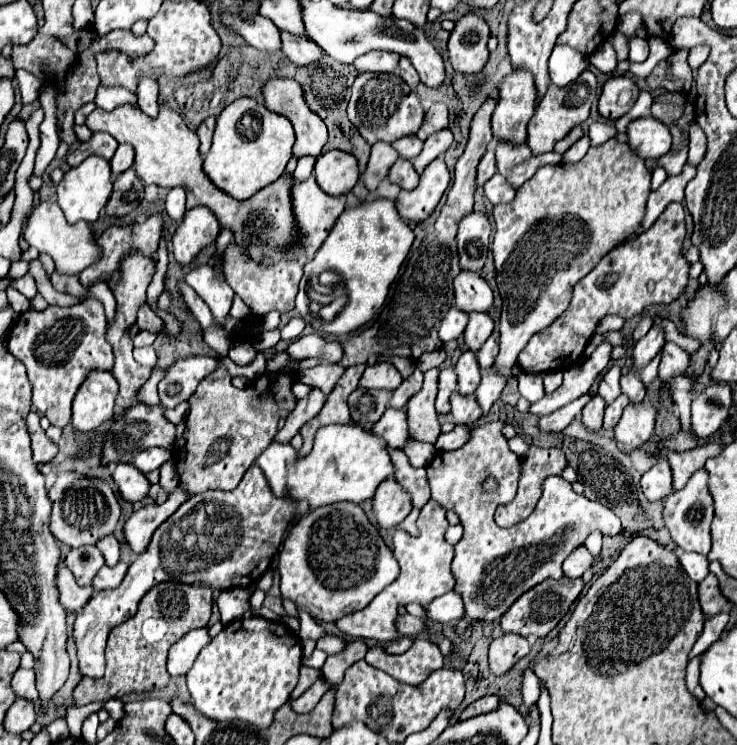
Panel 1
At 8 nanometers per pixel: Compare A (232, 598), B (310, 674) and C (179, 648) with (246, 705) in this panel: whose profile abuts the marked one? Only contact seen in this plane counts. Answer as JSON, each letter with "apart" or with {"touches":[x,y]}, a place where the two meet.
{"A":{"touches":[236,619]},"B":{"touches":[297,681]},"C":{"touches":[197,656]}}

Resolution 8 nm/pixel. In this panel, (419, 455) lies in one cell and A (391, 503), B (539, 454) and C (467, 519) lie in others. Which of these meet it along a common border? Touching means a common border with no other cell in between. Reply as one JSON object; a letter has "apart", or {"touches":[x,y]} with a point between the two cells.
{"A":"apart","B":"apart","C":{"touches":[431,460]}}

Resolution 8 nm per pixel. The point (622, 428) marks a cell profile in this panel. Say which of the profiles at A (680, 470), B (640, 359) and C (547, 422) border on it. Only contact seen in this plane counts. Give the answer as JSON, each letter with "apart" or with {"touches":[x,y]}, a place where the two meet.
{"A":"apart","B":"apart","C":"apart"}

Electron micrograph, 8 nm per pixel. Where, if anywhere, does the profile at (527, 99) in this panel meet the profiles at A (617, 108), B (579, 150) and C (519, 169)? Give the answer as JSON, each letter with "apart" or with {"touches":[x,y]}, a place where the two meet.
{"A":"apart","B":"apart","C":{"touches":[511,143]}}

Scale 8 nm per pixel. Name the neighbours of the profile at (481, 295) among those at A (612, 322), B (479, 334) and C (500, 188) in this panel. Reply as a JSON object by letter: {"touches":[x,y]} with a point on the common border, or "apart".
{"A":"apart","B":{"touches":[478,311]},"C":"apart"}

